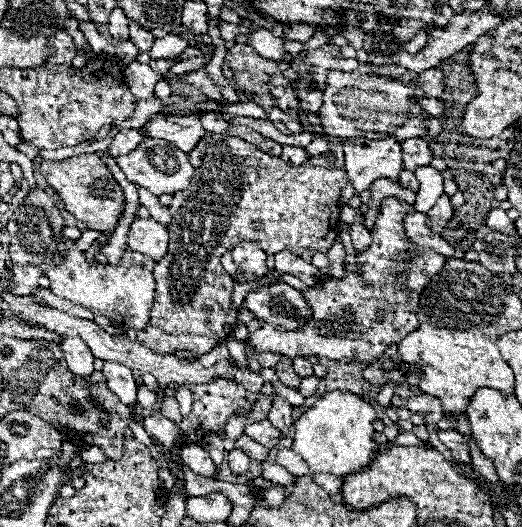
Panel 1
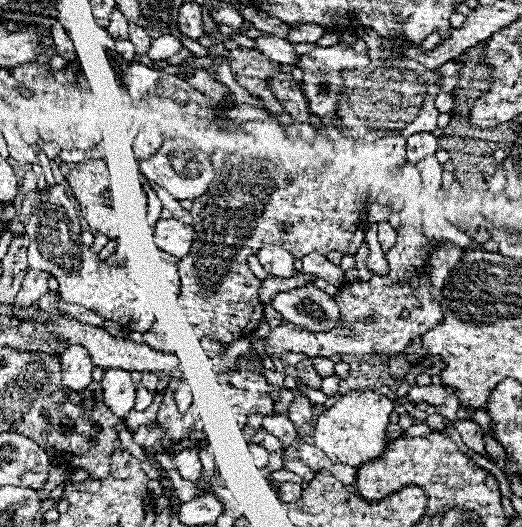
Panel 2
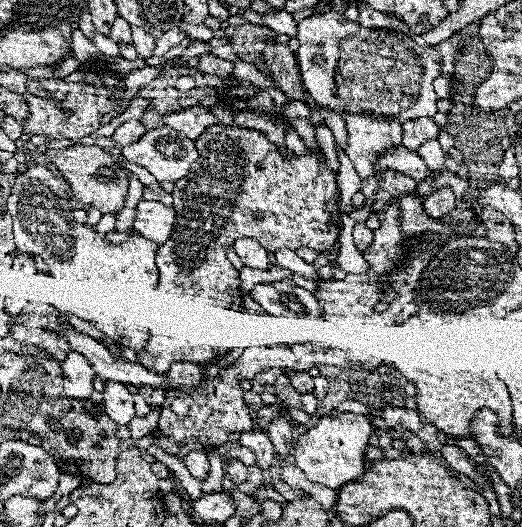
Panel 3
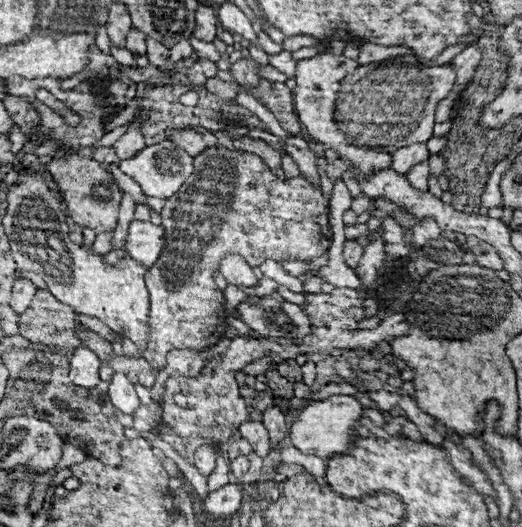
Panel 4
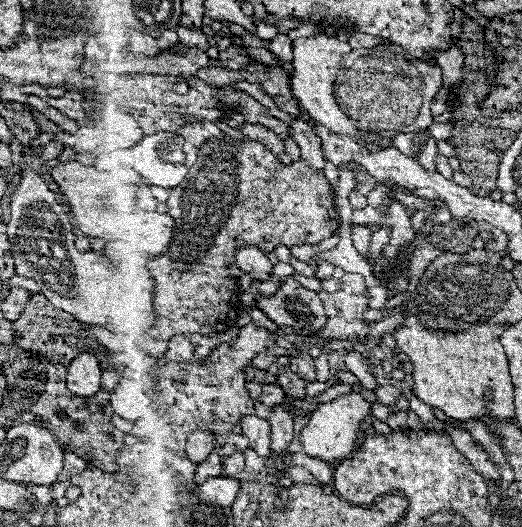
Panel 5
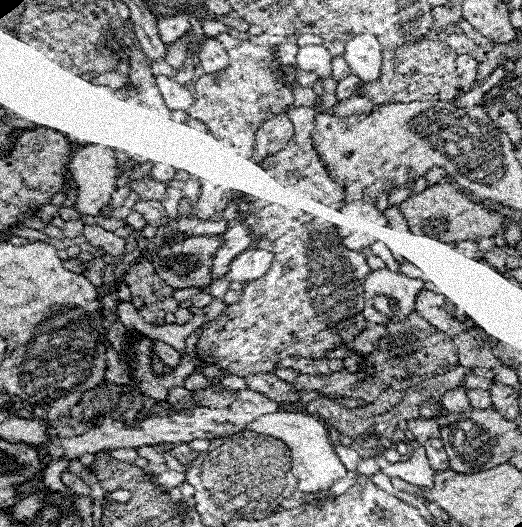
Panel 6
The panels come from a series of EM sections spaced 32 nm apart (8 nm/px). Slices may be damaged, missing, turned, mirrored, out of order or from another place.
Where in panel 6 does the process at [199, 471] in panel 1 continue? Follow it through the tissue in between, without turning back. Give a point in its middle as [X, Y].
[212, 57]

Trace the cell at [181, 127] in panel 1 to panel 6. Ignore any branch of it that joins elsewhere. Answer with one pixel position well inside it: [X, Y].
[366, 340]

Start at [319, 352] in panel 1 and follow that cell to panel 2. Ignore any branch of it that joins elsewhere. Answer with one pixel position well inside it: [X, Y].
[369, 326]

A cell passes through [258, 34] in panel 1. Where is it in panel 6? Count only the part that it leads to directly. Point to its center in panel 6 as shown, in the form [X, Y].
[349, 458]

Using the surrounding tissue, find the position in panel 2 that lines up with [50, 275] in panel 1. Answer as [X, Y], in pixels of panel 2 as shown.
[62, 278]

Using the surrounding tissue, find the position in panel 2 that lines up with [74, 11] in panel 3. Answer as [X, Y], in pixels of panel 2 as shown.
[55, 12]

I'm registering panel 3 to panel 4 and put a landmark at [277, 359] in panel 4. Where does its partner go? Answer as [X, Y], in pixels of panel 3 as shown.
[289, 370]

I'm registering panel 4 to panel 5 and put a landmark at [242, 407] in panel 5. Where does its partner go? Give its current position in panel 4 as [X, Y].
[239, 415]

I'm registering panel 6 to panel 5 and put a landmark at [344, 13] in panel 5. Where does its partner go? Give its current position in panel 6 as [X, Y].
[320, 517]

